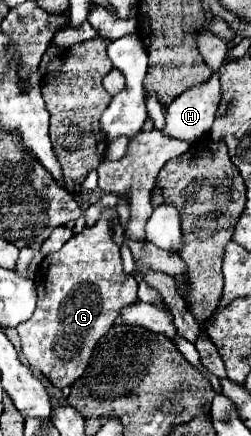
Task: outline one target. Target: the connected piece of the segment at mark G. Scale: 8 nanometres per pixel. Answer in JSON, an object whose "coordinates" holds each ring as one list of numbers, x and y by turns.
{"coordinates":[[111,207,101,209,101,217,95,225,83,227,83,231,73,235,59,251,43,259,43,263,39,265,37,281,35,281,37,309,31,319,23,321,23,325,17,327,17,333,21,337,21,349,29,365,41,371,59,389,73,385,83,375,97,341,113,327,121,309,137,301,137,281,133,279,133,275,127,275,123,271,119,245,113,241,113,221,111,221,113,215,115,215,115,209]]}

